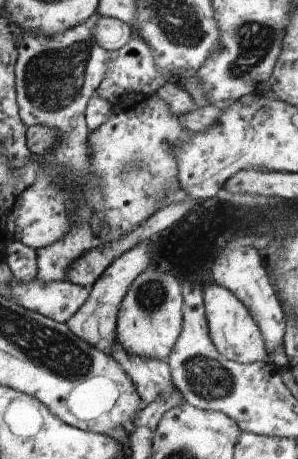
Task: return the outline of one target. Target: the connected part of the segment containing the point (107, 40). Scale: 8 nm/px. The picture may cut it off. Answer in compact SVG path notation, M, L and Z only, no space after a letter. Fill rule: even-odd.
M112 17L98 19L95 24L95 41L109 52L123 48L135 35L133 28Z

